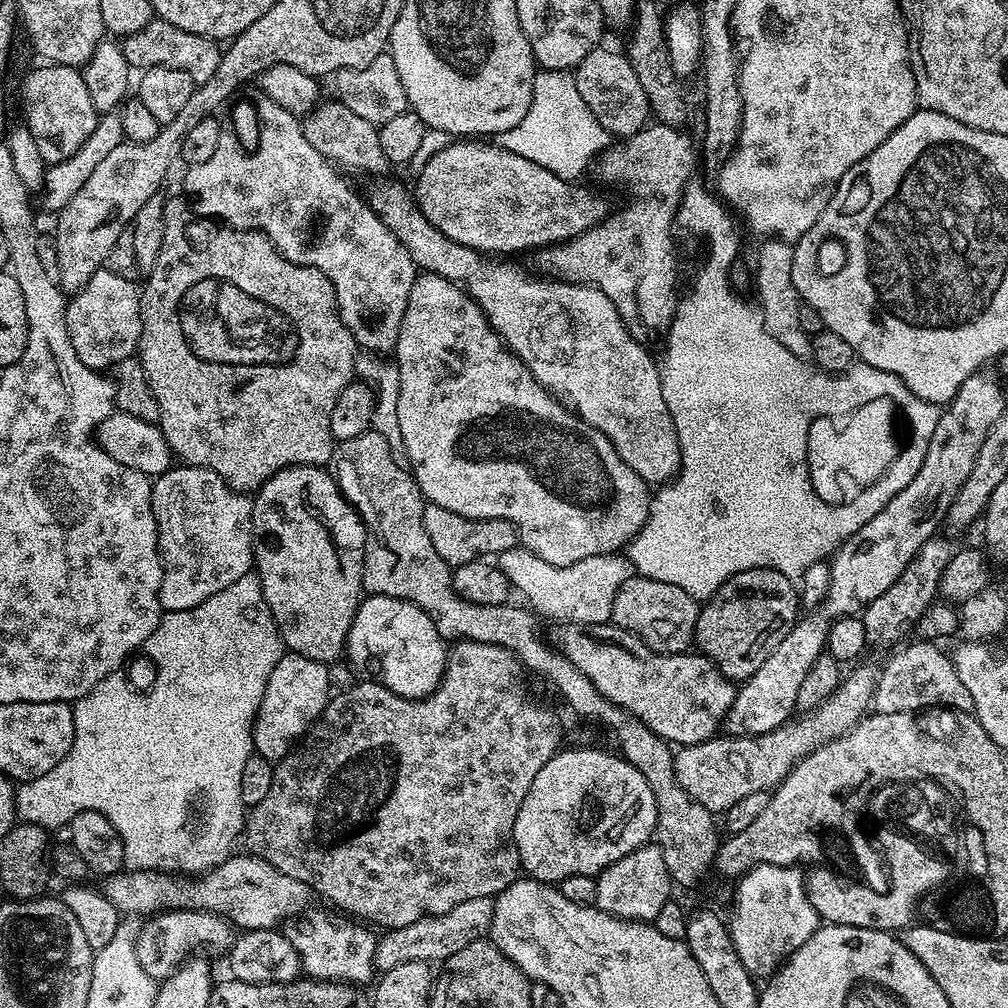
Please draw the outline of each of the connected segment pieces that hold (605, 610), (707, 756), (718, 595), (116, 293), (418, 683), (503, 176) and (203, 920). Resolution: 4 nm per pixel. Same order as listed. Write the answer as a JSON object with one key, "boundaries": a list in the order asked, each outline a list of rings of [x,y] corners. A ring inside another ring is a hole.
{"boundaries":[[[[523,546],[501,552],[498,563],[506,574],[509,585],[529,600],[531,611],[541,617],[549,616],[552,622],[570,624],[606,624],[612,619],[614,594],[630,575],[630,565],[623,555],[591,556],[570,566],[550,566]]],[[[861,664],[855,665],[856,668],[841,679],[835,692],[827,698],[826,702],[820,704],[819,708],[784,721],[774,731],[758,736],[733,736],[731,734],[725,736],[726,738],[715,736],[702,741],[702,743],[681,745],[673,755],[675,780],[710,814],[723,813],[736,804],[738,800],[742,800],[748,795],[775,789],[777,784],[785,779],[797,761],[803,760],[805,756],[822,745],[826,745],[834,738],[850,731],[860,719],[867,715],[873,694],[876,692],[879,673],[875,666],[873,668],[870,664]]],[[[751,568],[730,577],[712,596],[703,601],[696,619],[696,629],[692,635],[694,648],[701,656],[705,656],[718,671],[733,682],[748,680],[770,654],[774,654],[774,646],[786,638],[792,625],[798,619],[798,588],[793,577],[782,574],[773,568]]],[[[101,270],[68,300],[66,330],[70,334],[74,354],[78,354],[86,366],[97,370],[112,370],[139,349],[142,292],[136,286],[133,281],[118,274]]],[[[369,595],[361,599],[360,608],[350,626],[346,656],[352,660],[380,660],[379,679],[391,692],[404,696],[407,700],[421,700],[440,685],[446,663],[446,642],[438,634],[432,619],[418,606],[398,598]]],[[[464,138],[459,142],[449,142],[442,150],[438,150],[438,154],[434,154],[424,169],[418,173],[420,180],[414,187],[414,199],[420,206],[420,213],[425,219],[429,220],[434,227],[440,231],[446,238],[454,243],[461,244],[466,248],[472,248],[478,253],[489,254],[488,252],[528,252],[539,250],[541,248],[549,248],[551,244],[563,244],[566,240],[572,240],[578,234],[582,234],[588,228],[593,228],[595,224],[599,224],[601,220],[609,213],[610,207],[600,196],[595,196],[592,192],[586,192],[575,183],[558,178],[553,172],[550,172],[538,166],[536,162],[530,162],[528,158],[522,158],[518,154],[514,154],[510,150],[501,148],[496,142],[481,142],[476,138]]],[[[169,910],[145,919],[136,935],[136,957],[146,974],[157,982],[163,982],[185,963],[196,948],[208,946],[227,950],[234,939],[233,925],[215,912]]]]}

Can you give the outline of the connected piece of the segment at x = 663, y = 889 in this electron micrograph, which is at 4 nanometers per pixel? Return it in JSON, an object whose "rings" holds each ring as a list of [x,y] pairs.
{"rings":[[[649,842],[626,854],[626,858],[618,858],[618,862],[600,872],[596,877],[595,907],[619,920],[652,922],[655,921],[658,910],[666,906],[670,898],[668,884],[670,885],[670,877],[666,862],[662,862],[662,854],[655,843]]]}

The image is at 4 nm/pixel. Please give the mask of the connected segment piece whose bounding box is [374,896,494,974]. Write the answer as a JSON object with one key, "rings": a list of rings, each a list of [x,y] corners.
{"rings":[[[491,896],[470,898],[459,906],[454,906],[454,910],[446,910],[446,914],[427,916],[418,922],[410,922],[410,926],[387,929],[383,933],[384,937],[381,935],[376,941],[375,971],[383,974],[406,962],[443,962],[450,959],[458,954],[458,950],[462,950],[462,946],[481,939],[487,933],[493,903]]]}

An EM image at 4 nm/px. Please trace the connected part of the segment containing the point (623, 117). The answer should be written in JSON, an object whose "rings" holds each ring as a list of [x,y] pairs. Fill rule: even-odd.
{"rings":[[[597,46],[590,50],[580,64],[576,65],[576,89],[578,94],[582,94],[582,102],[590,106],[590,110],[598,118],[600,125],[607,130],[609,137],[627,138],[635,132],[641,132],[649,123],[648,99],[638,82],[638,74],[634,74],[630,66],[627,55],[623,51],[611,52],[604,47]]]}

